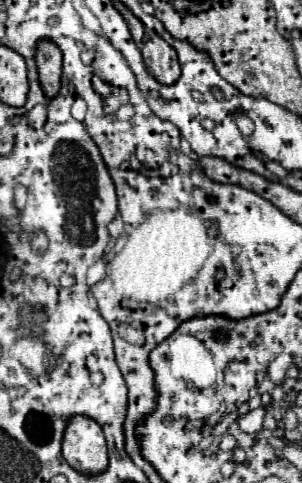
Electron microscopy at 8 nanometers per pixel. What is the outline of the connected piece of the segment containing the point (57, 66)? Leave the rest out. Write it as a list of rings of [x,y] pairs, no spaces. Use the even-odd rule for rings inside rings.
[[[40,40],[36,46],[36,64],[40,72],[40,84],[46,96],[54,96],[60,90],[62,78],[62,52],[52,40]]]

